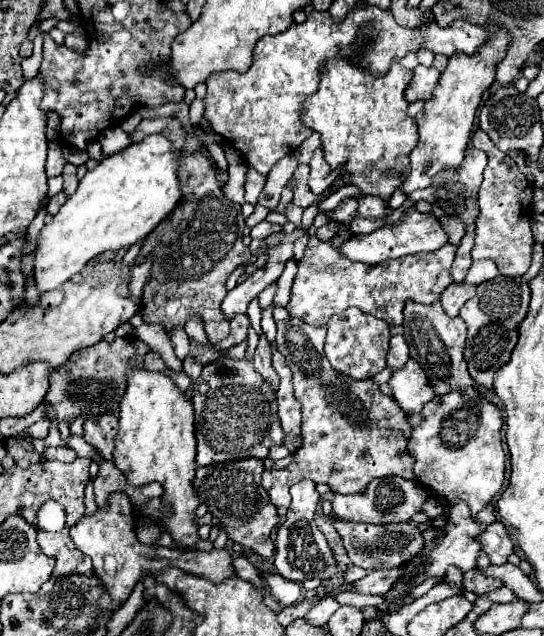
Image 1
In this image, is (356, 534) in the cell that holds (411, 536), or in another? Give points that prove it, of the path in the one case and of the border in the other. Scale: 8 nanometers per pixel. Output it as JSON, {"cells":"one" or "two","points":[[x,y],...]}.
{"cells":"one","points":[[384,539]]}

